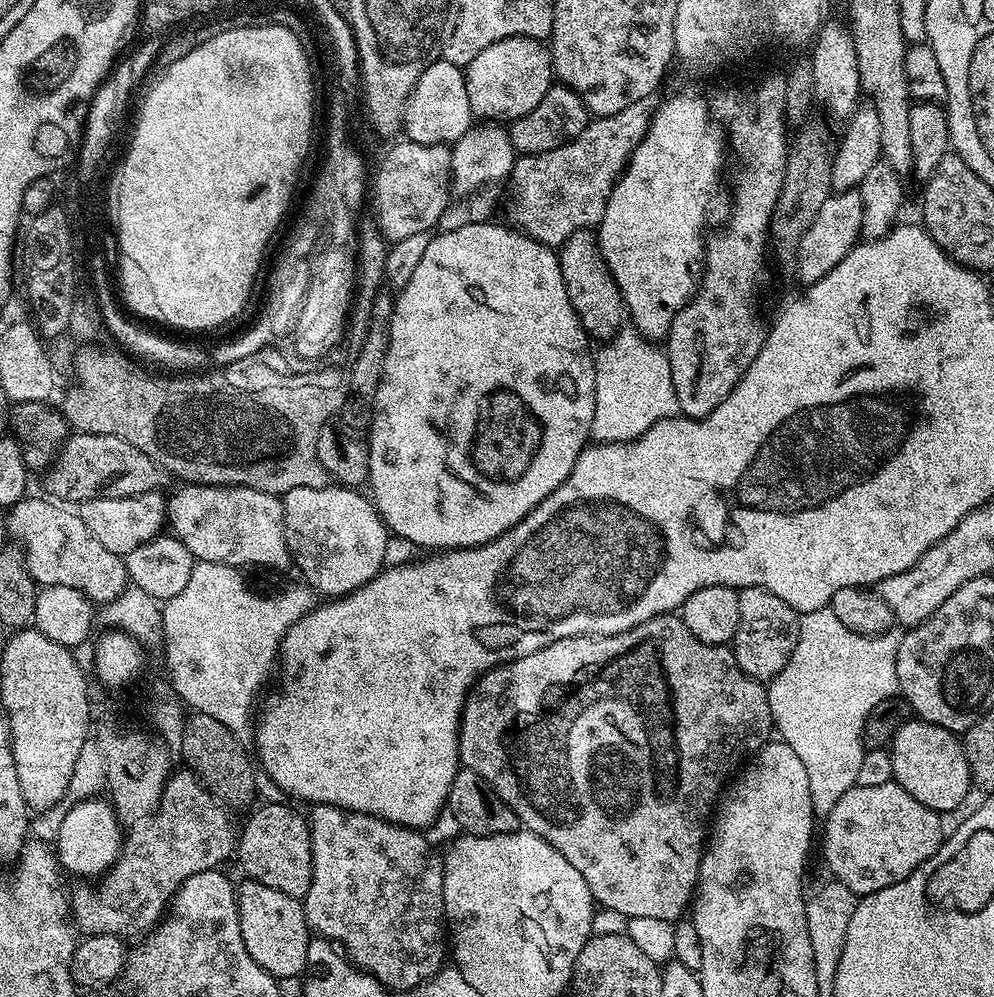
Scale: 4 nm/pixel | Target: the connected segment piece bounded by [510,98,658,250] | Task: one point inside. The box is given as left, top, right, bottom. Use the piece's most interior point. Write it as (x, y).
(556, 193)

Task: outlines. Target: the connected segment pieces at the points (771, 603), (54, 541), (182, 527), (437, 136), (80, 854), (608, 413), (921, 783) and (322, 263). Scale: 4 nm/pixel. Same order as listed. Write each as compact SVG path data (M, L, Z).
M765 588L739 589L738 630L730 645L738 658L738 666L750 678L761 682L773 680L789 662L798 644L800 616L778 594L770 594Z
M29 495L18 503L7 509L8 534L15 543L24 549L24 561L28 567L29 574L35 578L40 586L70 586L78 590L93 605L105 606L112 600L118 598L125 588L130 584L128 571L124 565L124 557L118 554L110 554L90 530L86 530L86 522L82 522L79 511L70 509L68 506L61 506L51 499L39 500L38 497Z
M184 484L167 501L166 520L171 535L190 550L193 561L218 562L241 570L247 569L247 564L293 567L284 529L284 501L277 493L239 486Z
M443 58L434 61L414 86L404 114L402 132L407 139L419 144L455 144L474 123L469 99L466 96L465 69Z
M89 798L87 800L77 800L71 805L72 809L60 820L60 829L56 832L56 844L54 851L60 867L65 873L73 872L76 876L93 876L99 878L111 868L112 863L120 856L122 847L122 825L111 803L107 799Z
M631 326L620 331L595 353L593 441L601 444L627 444L650 426L680 412L674 378L670 374L667 351L643 337Z
M908 718L892 736L890 751L894 762L893 781L900 784L910 798L930 810L941 814L952 812L967 798L968 791L973 791L970 766L957 733L919 718Z
M324 252L324 256L316 260L316 272L312 272L302 314L290 332L292 352L304 363L301 365L312 366L308 364L314 363L319 356L326 355L343 338L344 323L348 320L348 307L352 304L357 279L356 255L336 252L336 256L332 256L332 252Z

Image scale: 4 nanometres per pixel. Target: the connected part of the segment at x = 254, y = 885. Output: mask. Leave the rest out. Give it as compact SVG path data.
M245 879L243 883L236 889L236 905L242 926L242 942L246 942L250 958L281 981L291 976L299 977L306 966L310 939L303 903L290 894L282 894L282 890L274 886L262 886L262 882L257 880Z

